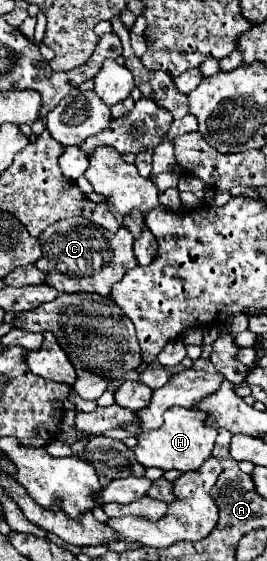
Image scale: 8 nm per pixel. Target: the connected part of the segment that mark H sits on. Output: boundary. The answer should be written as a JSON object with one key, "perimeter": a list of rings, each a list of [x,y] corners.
{"perimeter":[[[172,407],[164,413],[164,423],[160,429],[138,435],[138,445],[132,447],[132,451],[142,467],[158,467],[162,471],[176,469],[180,473],[186,473],[200,469],[200,463],[204,463],[212,455],[214,441],[216,431],[210,429],[210,425],[206,425],[204,413],[196,409]]]}

